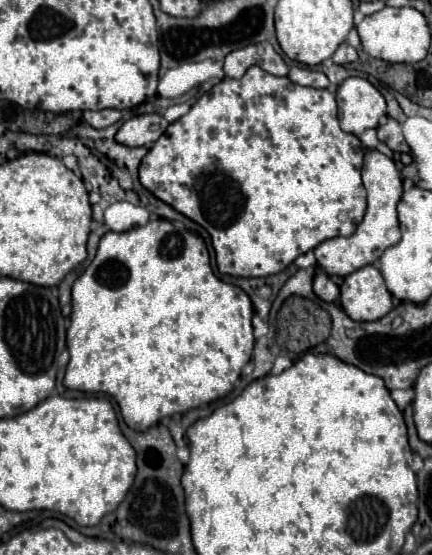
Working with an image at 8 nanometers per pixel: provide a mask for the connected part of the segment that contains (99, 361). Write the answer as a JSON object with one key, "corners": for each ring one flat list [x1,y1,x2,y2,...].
{"corners":[[151,219,145,227,135,227,127,233,107,231,99,241,95,259,85,269,85,273,81,277,77,277,77,281,73,283,71,297,73,297,73,301,71,301,73,311,71,311,71,325,67,329,67,349,69,349,71,359,69,359,63,383,65,383,65,387,75,389,75,391,111,395,119,403,123,421,133,431,147,431,149,427,159,423,159,419,163,419,163,417,171,417,175,413,189,411,193,407,199,407,199,403,211,403,211,401,223,397,225,393,229,393,233,389,233,383,239,379,241,369,251,359,251,351,253,351,253,343,255,343,253,327,251,327,251,317,253,317,251,299,247,297,247,293,241,287,223,283,213,275,211,263,209,263,209,253,207,253,207,247,201,237,197,237,189,231,177,231,175,225,165,219]]}

